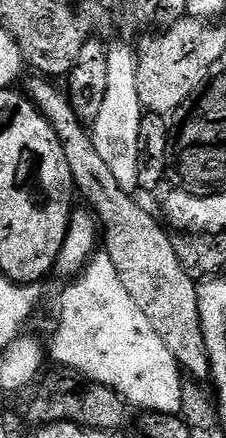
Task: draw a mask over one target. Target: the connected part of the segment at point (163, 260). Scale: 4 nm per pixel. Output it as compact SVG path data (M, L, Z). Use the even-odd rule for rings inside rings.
M34 76L24 92L49 122L61 143L64 156L68 160L68 168L74 177L74 189L90 201L89 209L100 223L104 253L112 260L112 264L116 264L116 276L120 276L120 284L128 288L128 296L132 296L140 312L148 316L148 324L156 328L156 336L164 340L168 352L172 352L183 371L194 380L209 379L210 353L206 351L200 320L199 283L190 278L184 268L180 268L174 238L166 235L167 227L161 221L158 223L134 199L135 195L131 191L122 190L120 184L116 184L112 168L108 168L108 164L100 160L100 152L96 152L94 139L76 116L69 97L59 87L57 89L48 82L51 81Z

